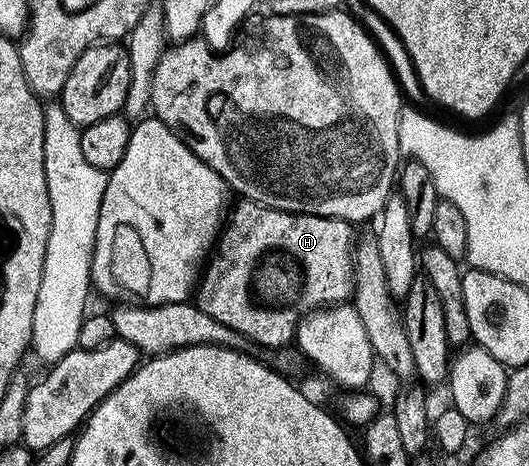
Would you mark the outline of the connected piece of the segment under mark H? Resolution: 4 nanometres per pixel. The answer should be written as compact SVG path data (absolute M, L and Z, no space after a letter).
M239 199L237 203L229 213L196 285L196 303L204 314L236 330L247 341L255 340L266 348L282 348L297 337L298 324L303 316L323 306L351 299L354 290L355 229L350 221L331 216L285 212L244 199Z

